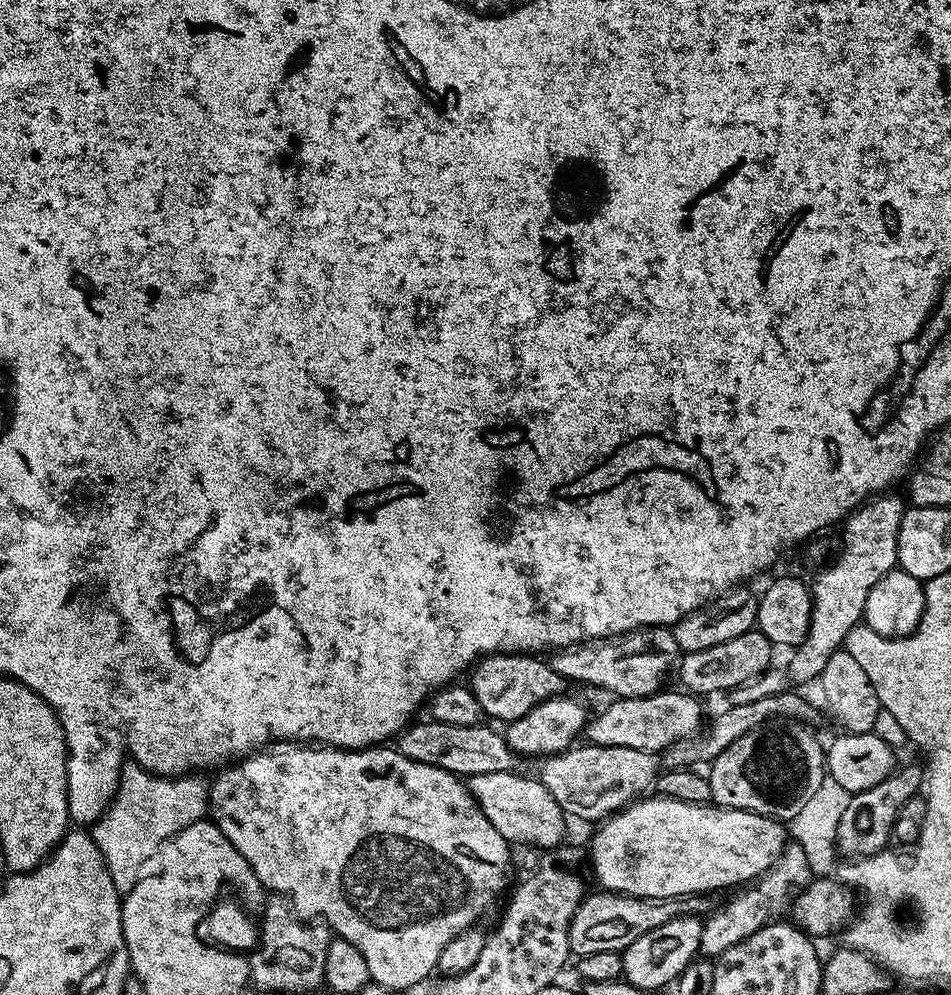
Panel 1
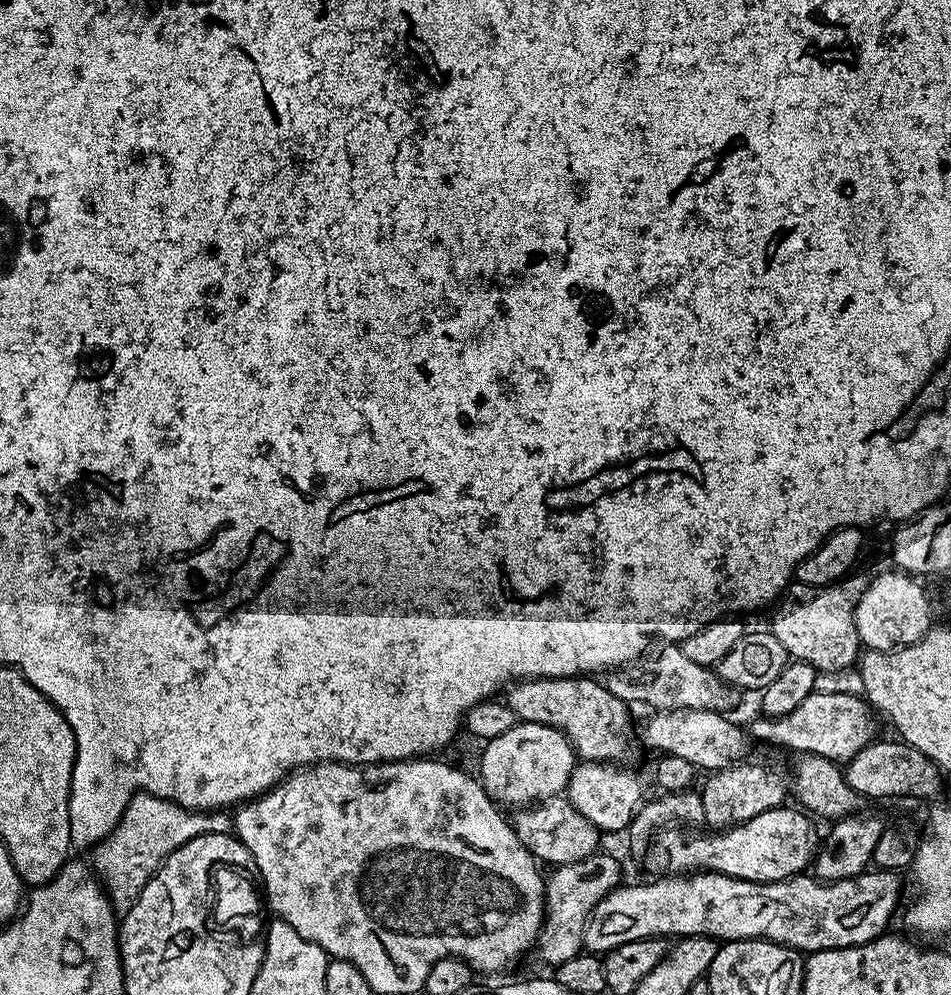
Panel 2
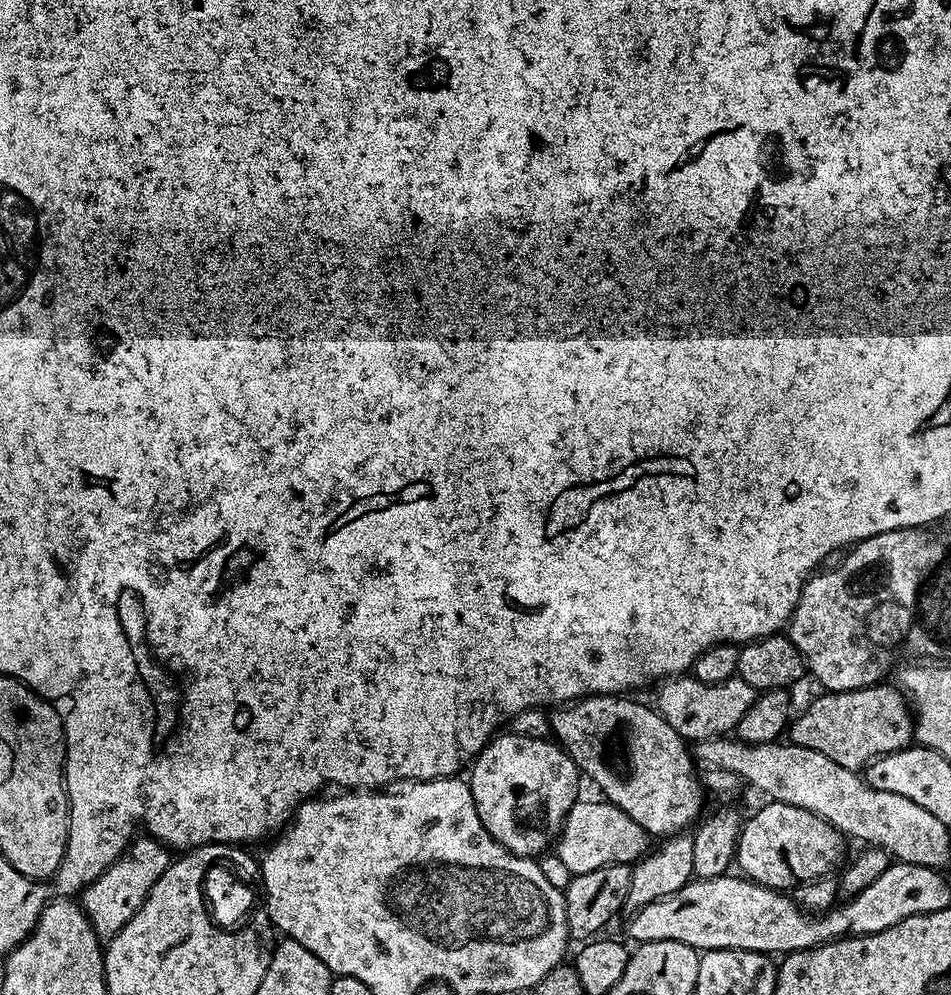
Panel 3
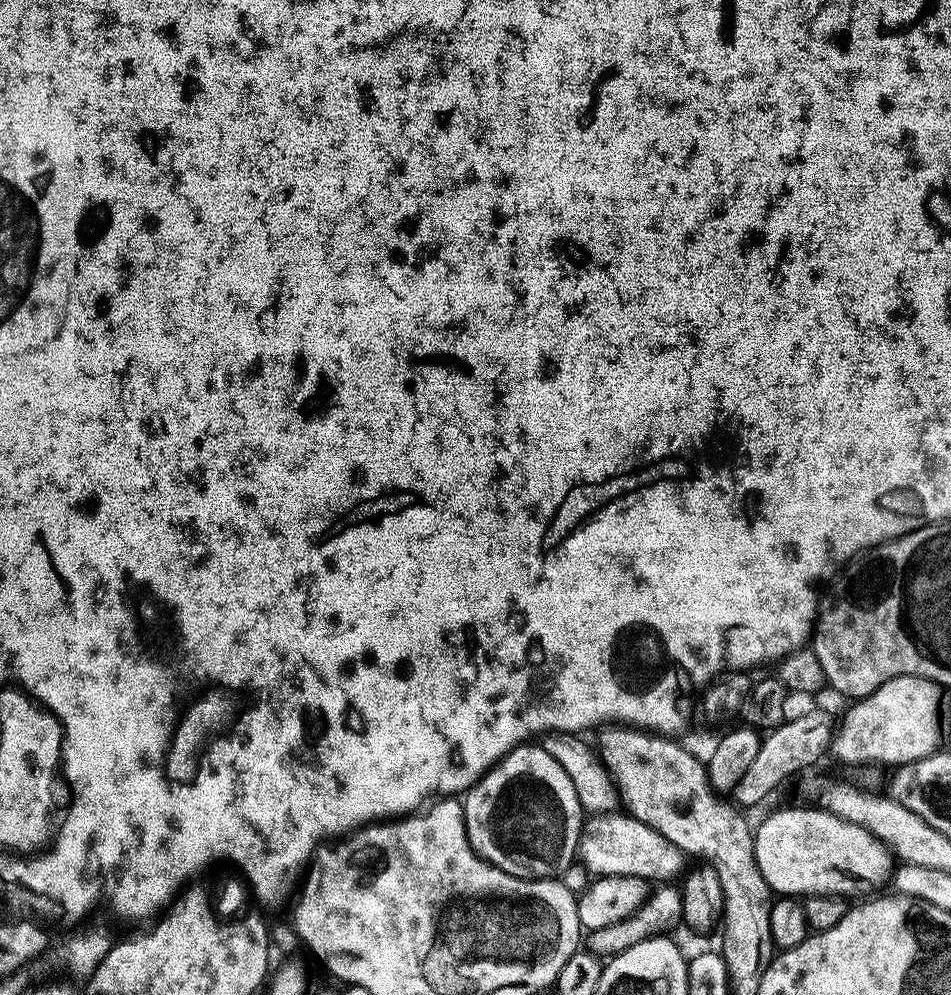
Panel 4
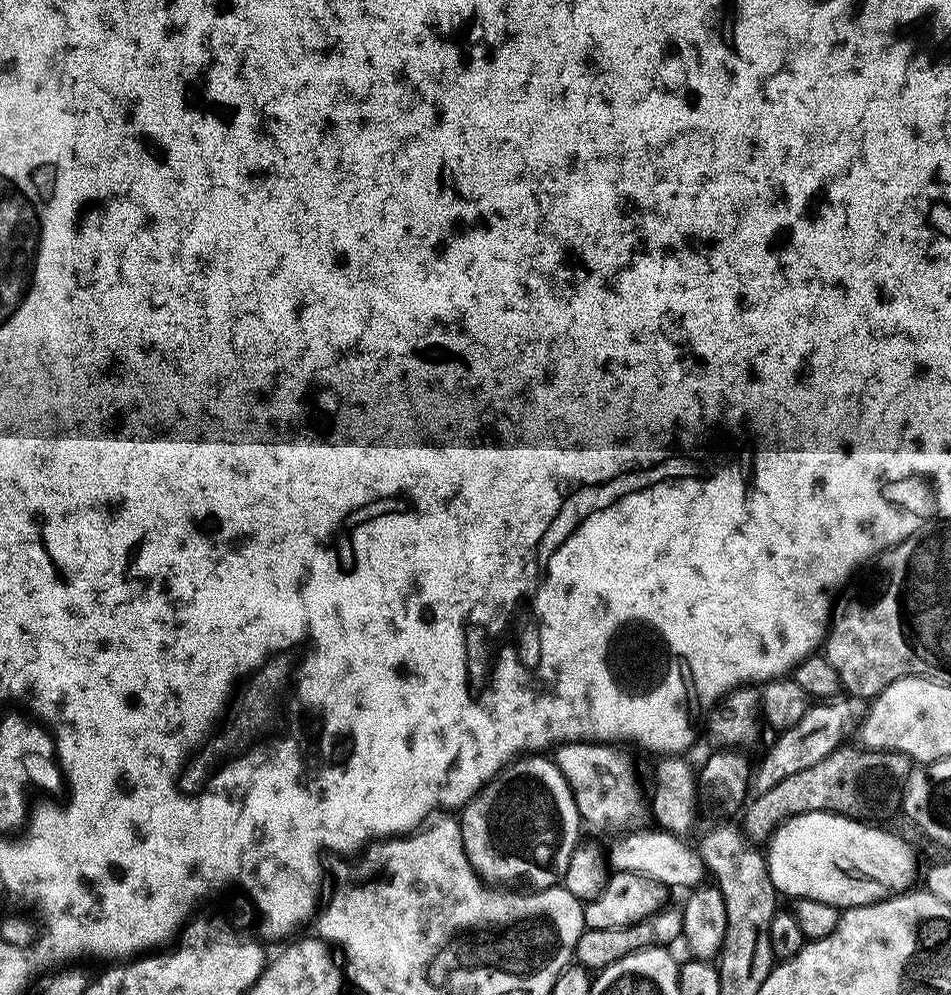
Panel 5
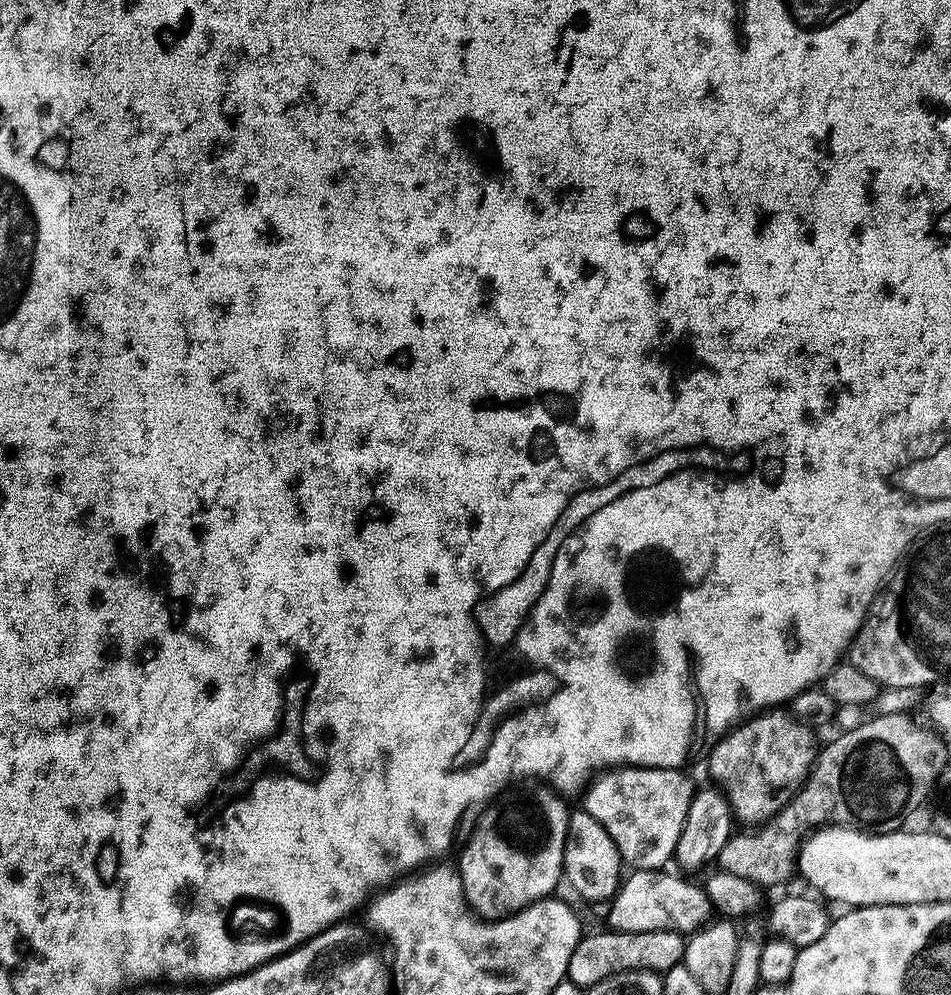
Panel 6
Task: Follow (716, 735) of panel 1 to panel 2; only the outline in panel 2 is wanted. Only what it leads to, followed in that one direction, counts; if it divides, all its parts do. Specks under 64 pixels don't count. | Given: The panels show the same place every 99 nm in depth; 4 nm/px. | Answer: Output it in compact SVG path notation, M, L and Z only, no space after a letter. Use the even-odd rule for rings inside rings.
M814 691L806 698L806 702L802 702L795 710L790 710L790 714L757 716L757 720L746 728L753 741L765 740L780 748L793 748L796 754L821 756L837 762L852 760L858 750L871 744L878 736L877 713L863 695Z

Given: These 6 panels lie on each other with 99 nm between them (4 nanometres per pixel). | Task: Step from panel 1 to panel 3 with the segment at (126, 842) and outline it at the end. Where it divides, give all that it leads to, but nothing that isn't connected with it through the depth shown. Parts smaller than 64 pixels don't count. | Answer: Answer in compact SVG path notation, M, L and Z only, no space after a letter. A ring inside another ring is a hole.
M140 836L128 845L125 854L115 860L98 879L87 885L80 894L80 904L88 915L92 928L101 941L113 940L141 909L154 882L168 869L172 861L169 849L149 836Z

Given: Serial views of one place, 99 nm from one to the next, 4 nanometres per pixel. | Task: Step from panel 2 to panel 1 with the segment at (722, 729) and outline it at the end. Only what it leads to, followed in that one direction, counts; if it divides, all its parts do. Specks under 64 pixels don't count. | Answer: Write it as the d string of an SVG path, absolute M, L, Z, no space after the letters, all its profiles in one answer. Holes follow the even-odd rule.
M661 690L642 698L616 698L586 725L586 740L602 747L629 747L663 754L680 740L693 739L701 731L700 704L695 695L684 690Z

